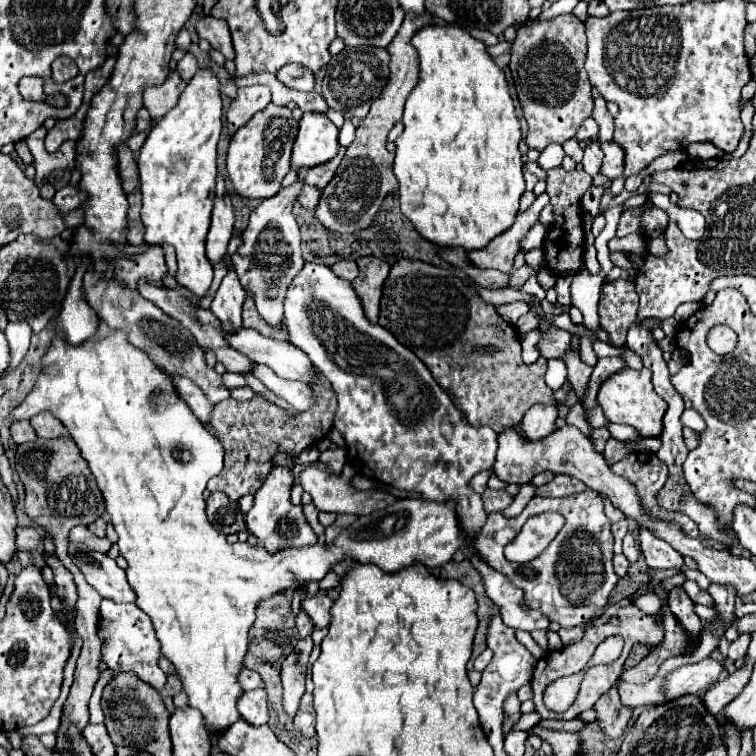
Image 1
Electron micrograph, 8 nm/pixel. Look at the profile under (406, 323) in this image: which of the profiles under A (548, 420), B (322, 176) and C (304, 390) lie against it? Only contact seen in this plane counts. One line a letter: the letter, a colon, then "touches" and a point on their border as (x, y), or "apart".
A: touches (534, 405)
B: apart
C: apart

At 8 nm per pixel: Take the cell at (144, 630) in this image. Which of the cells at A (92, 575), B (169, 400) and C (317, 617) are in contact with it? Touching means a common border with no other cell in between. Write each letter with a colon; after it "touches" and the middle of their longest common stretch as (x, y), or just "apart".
A: touches (118, 601)
B: touches (151, 625)
C: apart

